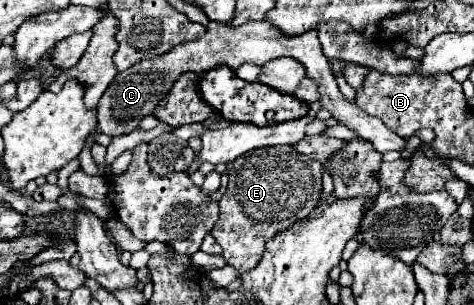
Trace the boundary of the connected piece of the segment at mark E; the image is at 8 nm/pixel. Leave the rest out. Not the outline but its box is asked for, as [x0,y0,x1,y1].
[211,145,321,273]

